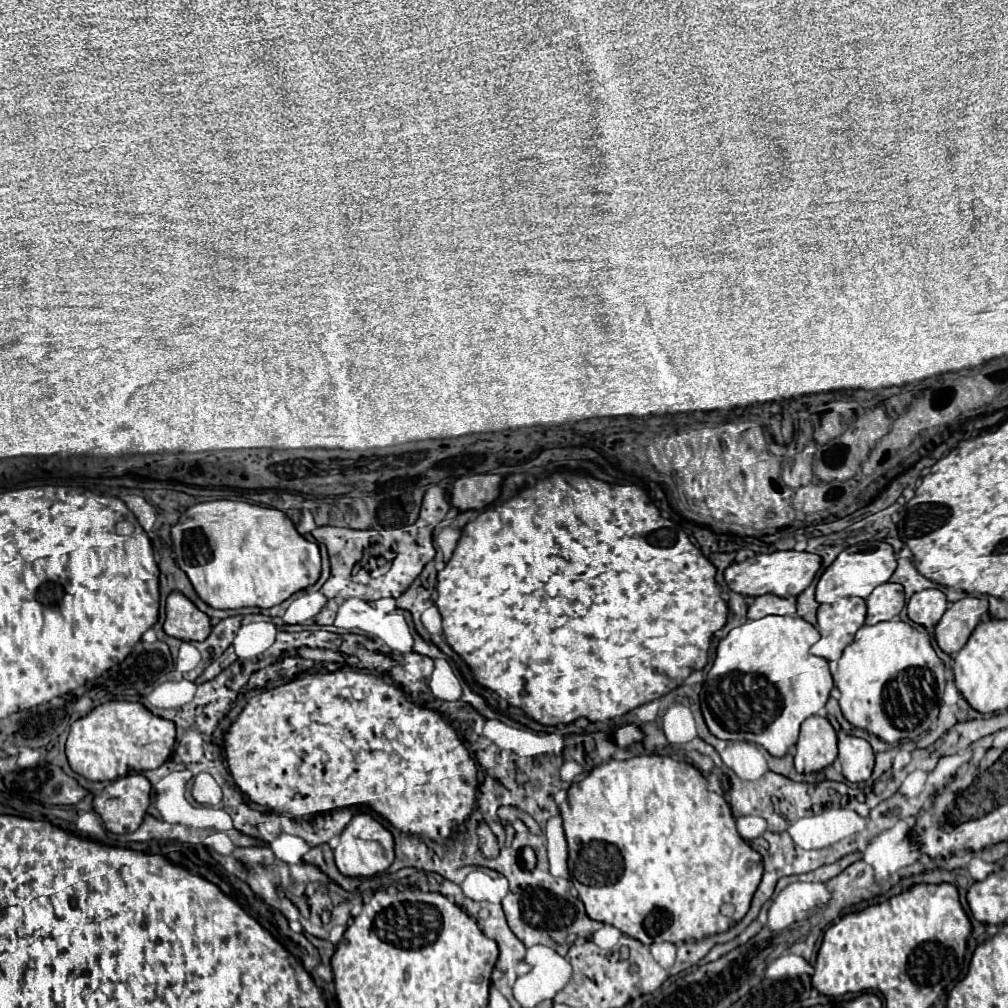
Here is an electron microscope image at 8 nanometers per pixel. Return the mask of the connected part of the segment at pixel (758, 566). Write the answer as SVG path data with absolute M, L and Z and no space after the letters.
M775 551L775 553L761 553L753 559L747 559L743 563L731 563L725 569L725 583L733 593L759 597L759 595L779 595L779 597L797 597L801 591L805 591L815 573L821 567L821 557L815 553L799 553L799 551Z

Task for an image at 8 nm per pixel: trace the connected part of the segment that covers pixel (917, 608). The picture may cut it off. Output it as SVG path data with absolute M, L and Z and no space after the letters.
M925 589L915 593L907 603L907 615L913 623L919 623L927 629L933 629L941 615L947 611L949 603L945 593L939 589Z

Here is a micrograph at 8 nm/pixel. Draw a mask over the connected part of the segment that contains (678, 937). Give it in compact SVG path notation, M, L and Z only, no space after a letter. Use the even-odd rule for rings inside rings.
M635 755L625 761L609 759L607 763L591 769L585 779L573 783L567 789L567 799L559 805L559 809L561 809L565 837L567 837L567 845L569 845L571 883L579 891L579 897L585 903L587 915L591 919L609 923L609 925L617 927L619 931L623 931L625 935L641 939L643 945L651 945L655 941L657 943L659 941L681 943L681 941L689 941L689 939L703 939L703 937L709 937L715 933L723 933L729 927L733 927L737 921L741 921L745 917L745 913L749 911L751 897L763 875L761 855L747 841L743 841L743 837L739 837L735 819L731 815L731 807L727 805L727 801L721 795L707 789L707 779L693 765L689 765L685 761L675 761L673 757L663 757L663 755ZM723 905L731 907L731 915L727 915L727 917L723 915L723 911L721 911Z

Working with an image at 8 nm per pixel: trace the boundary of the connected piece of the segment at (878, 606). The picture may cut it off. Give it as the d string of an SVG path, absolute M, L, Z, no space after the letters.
M883 583L873 589L867 601L867 625L875 625L881 621L891 621L897 617L905 605L903 585L899 583Z

